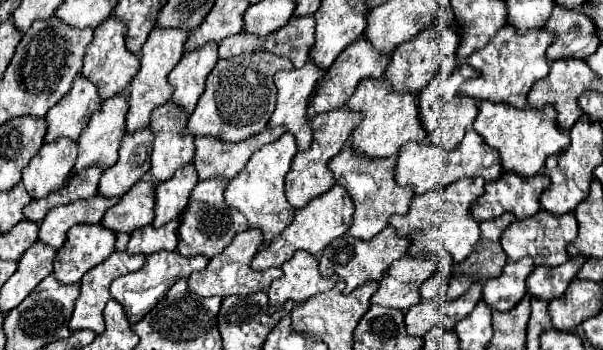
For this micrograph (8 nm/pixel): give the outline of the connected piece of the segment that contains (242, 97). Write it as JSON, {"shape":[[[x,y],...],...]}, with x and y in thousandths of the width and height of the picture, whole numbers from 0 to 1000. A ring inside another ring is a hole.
{"shape":[[[444,146],[365,169],[342,231],[342,260],[312,340],[312,380],[322,391],[368,391],[371,403],[401,403],[421,380],[434,380],[458,306],[458,243],[451,220],[458,203],[484,191],[478,163],[451,157]]]}

